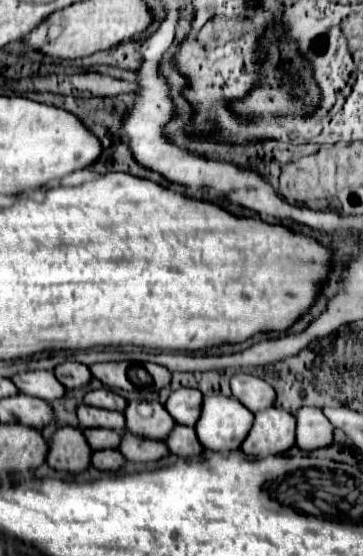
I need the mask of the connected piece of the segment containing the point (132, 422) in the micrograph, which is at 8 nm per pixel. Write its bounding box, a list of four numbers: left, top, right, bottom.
[124,400,176,440]

